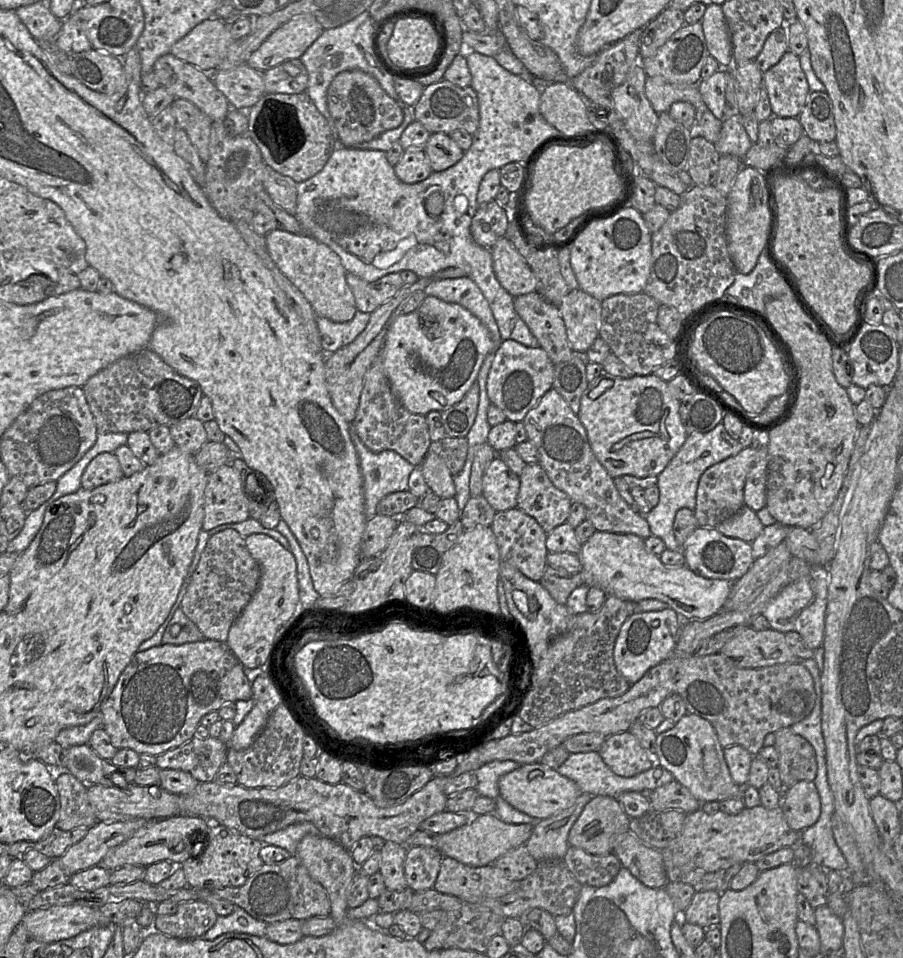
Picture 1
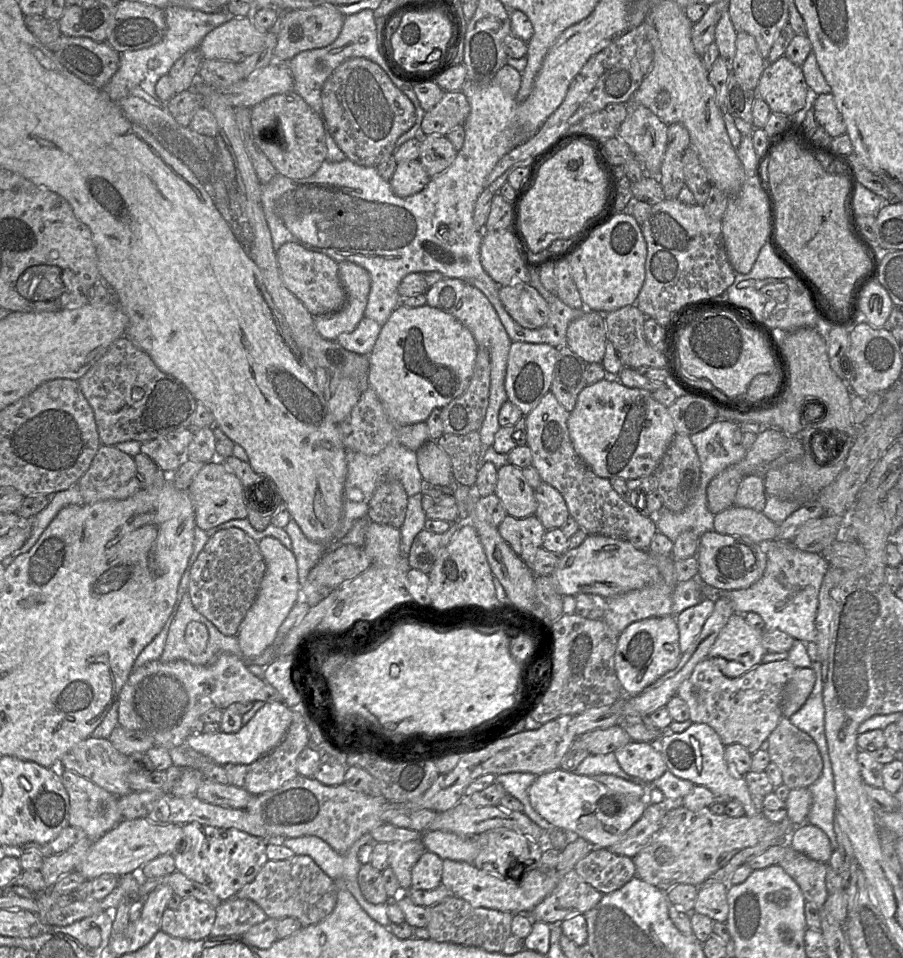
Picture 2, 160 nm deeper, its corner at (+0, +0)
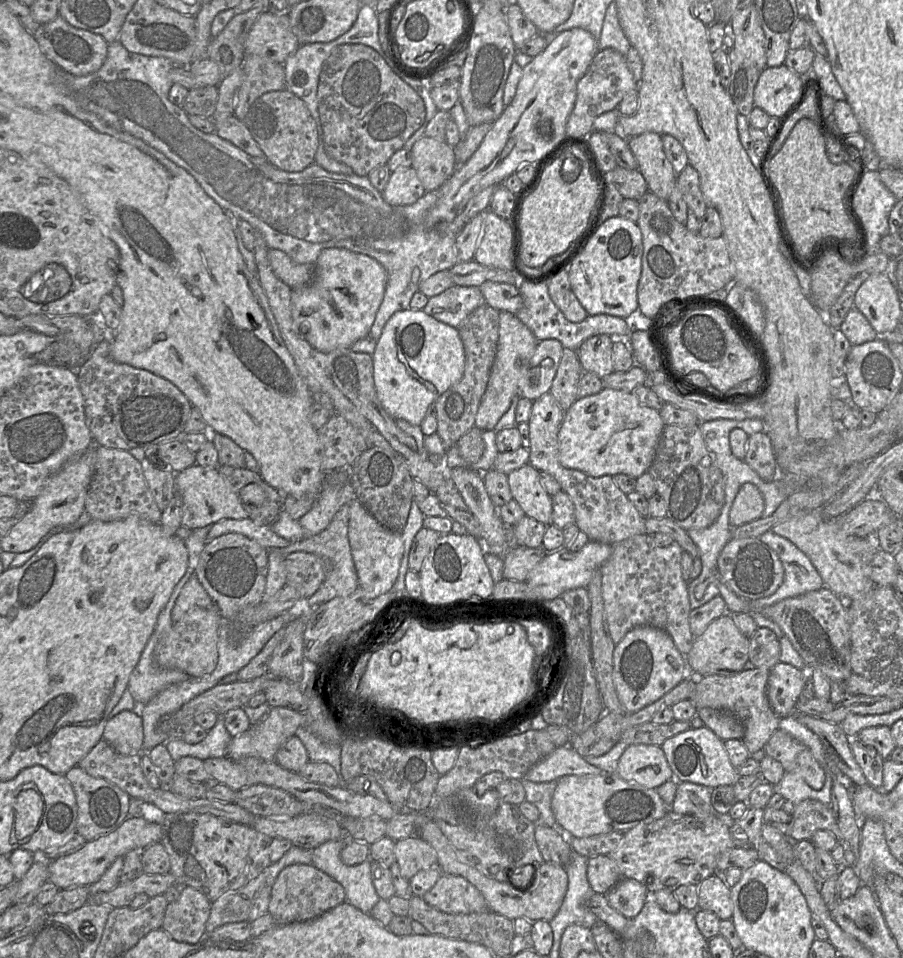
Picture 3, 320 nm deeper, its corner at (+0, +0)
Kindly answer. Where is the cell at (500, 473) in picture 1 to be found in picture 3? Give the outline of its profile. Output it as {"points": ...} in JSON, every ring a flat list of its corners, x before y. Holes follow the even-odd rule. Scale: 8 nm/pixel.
{"points":[[528,463,510,472,507,479,513,500,524,513,546,526,552,525,552,496,541,484,539,471]]}

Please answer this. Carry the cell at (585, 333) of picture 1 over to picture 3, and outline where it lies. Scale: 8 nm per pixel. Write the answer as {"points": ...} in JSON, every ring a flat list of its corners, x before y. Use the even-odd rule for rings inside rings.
{"points":[[606,334,595,335,585,340,576,350,584,372,603,378,614,372,613,342]]}

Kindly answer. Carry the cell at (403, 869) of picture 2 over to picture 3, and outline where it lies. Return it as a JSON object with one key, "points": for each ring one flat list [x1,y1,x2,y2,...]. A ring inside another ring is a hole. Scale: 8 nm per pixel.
{"points":[[420,836,395,841,394,854,401,875,407,880,420,870,438,867,437,852]]}

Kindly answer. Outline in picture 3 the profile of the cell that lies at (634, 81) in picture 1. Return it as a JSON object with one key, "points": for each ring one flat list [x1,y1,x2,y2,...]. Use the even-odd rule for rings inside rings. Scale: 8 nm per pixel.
{"points":[[646,132,628,137,628,145,644,177,648,191,668,200,677,182,677,175,667,159,660,134]]}

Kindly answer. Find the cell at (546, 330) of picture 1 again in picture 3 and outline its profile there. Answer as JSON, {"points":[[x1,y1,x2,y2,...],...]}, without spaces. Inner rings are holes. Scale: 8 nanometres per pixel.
{"points":[[486,281,479,288,486,304,498,311,516,314,523,307,523,298,516,285]]}

